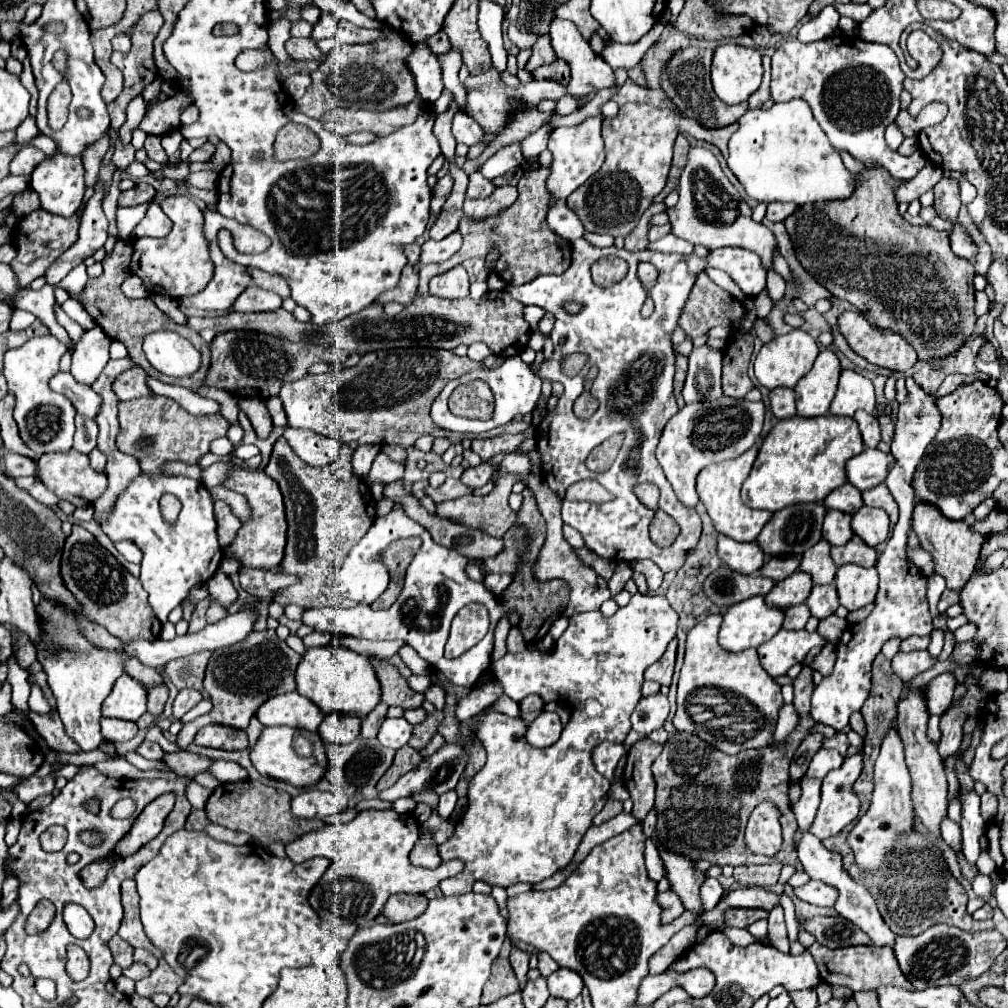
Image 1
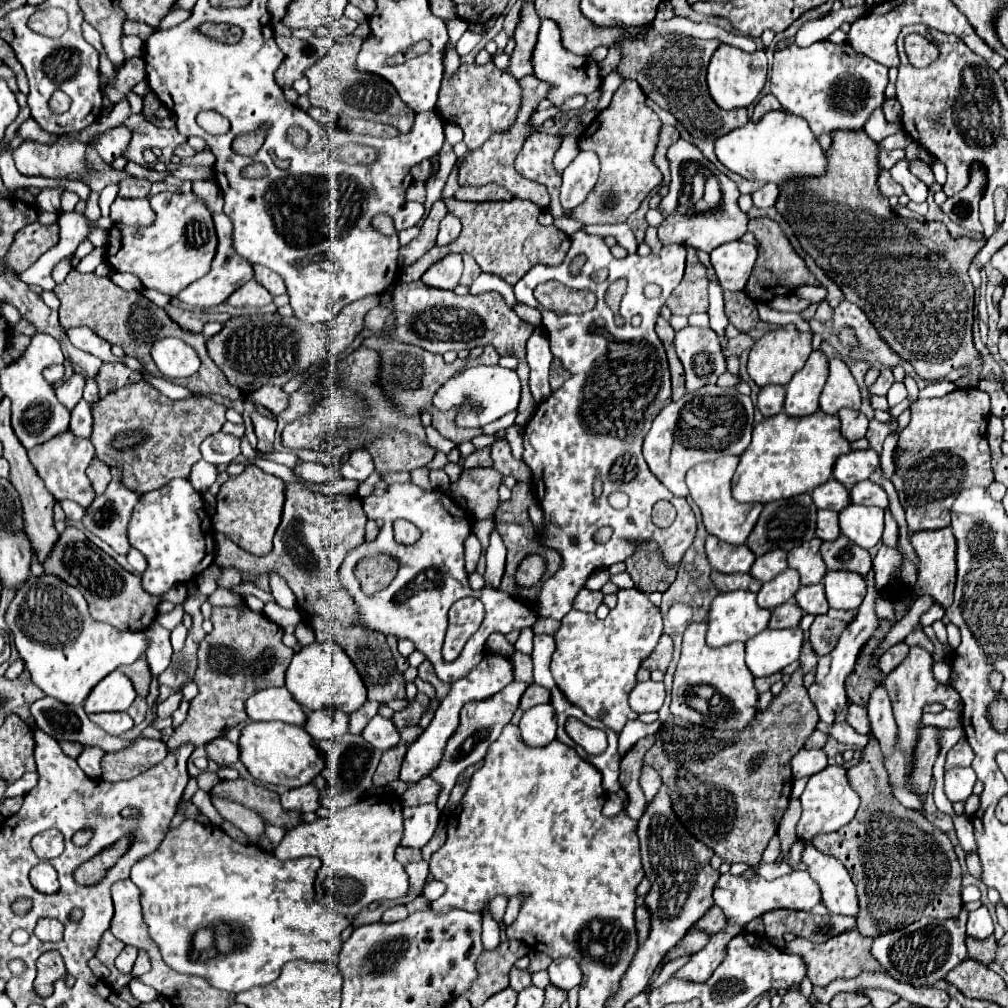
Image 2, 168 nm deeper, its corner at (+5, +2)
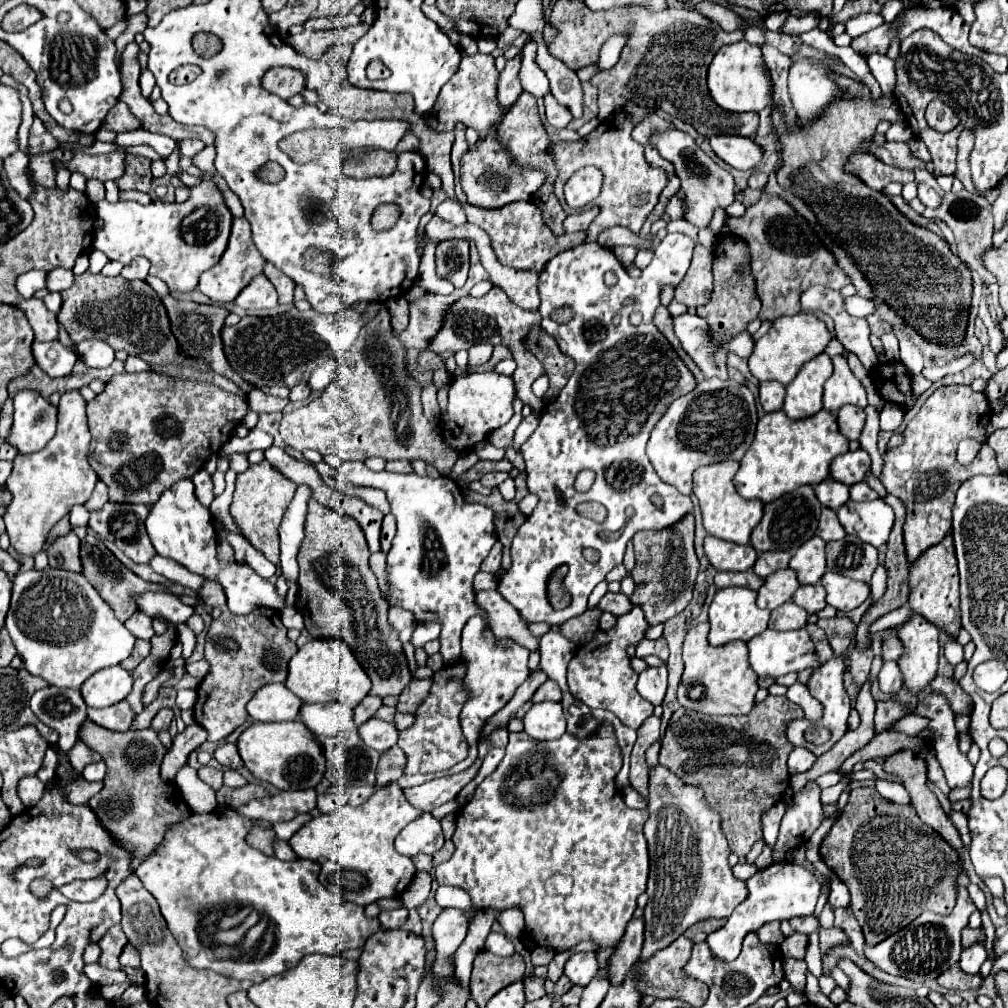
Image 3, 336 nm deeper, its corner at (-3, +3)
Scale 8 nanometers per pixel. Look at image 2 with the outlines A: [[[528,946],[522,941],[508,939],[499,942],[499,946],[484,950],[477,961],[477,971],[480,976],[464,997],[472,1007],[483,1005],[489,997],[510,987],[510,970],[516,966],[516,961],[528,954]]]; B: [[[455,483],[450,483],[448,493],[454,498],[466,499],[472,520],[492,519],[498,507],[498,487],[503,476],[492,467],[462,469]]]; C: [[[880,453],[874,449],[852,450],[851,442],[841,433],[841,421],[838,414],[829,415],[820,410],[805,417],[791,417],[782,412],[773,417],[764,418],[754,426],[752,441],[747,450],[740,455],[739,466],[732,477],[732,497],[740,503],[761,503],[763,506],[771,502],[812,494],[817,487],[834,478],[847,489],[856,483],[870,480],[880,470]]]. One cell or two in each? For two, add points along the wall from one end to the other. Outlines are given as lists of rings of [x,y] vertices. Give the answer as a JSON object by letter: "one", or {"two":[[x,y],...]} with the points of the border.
{"A":"one","B":"one","C":{"two":[[851,450],[844,453],[834,463],[831,473],[832,477]]}}

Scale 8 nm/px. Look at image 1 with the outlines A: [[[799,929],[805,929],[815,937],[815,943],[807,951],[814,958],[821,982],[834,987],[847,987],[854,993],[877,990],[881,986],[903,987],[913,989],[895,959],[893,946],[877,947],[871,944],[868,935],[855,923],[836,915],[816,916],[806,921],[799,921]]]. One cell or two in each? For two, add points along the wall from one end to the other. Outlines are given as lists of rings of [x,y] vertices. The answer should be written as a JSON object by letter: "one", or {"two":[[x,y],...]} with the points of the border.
{"A":{"two":[[816,942],[830,948],[870,944]]}}

